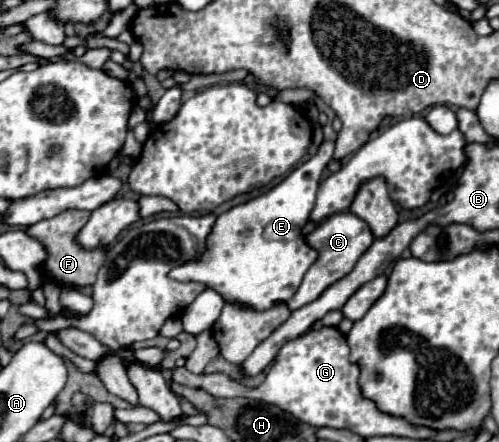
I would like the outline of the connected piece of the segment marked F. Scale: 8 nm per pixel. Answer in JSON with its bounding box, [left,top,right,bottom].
[26,211,106,287]

